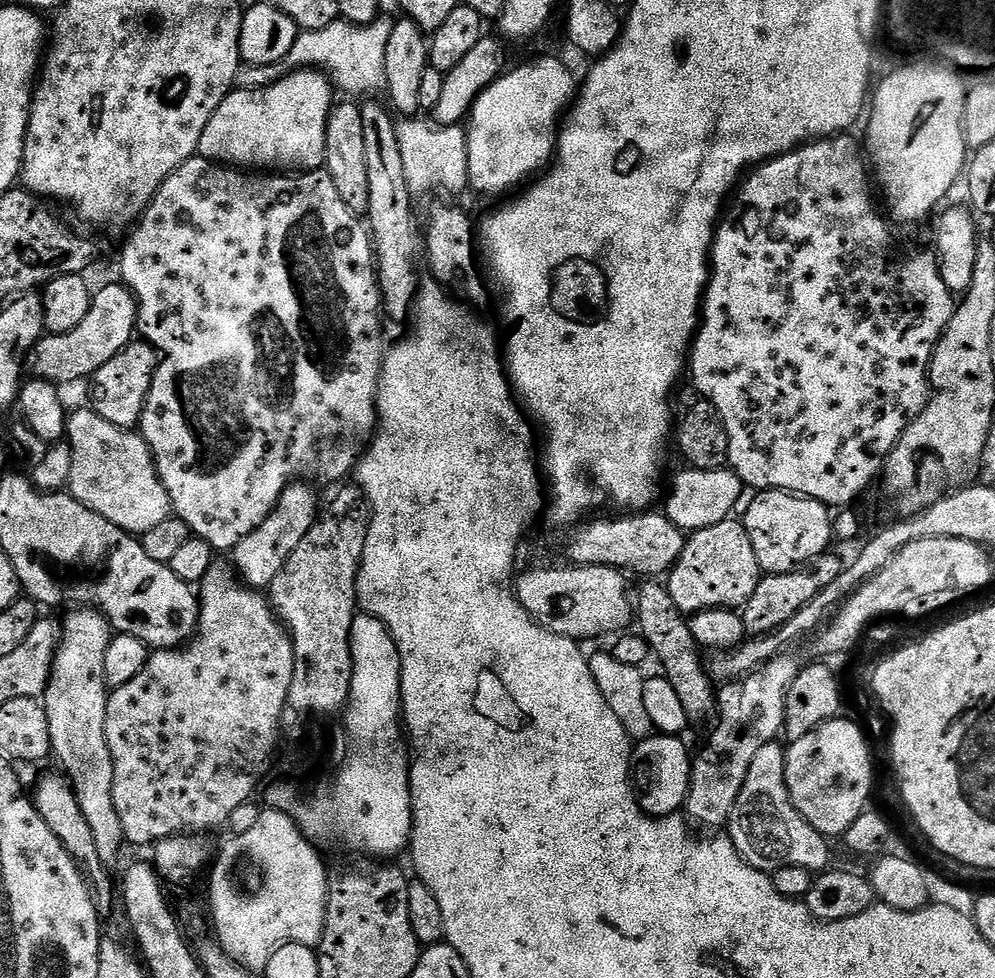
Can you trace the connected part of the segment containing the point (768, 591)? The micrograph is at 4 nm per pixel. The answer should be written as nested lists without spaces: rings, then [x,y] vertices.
[[[832,550],[826,551],[809,564],[803,564],[801,568],[795,568],[786,574],[761,575],[754,594],[750,594],[742,609],[745,633],[749,637],[773,635],[782,626],[786,626],[786,622],[790,622],[790,618],[794,618],[798,610],[814,602],[814,598],[818,598],[818,594],[822,594],[822,590],[826,590],[826,586],[830,586],[830,582],[834,582],[834,578],[844,572],[846,560],[834,553]]]

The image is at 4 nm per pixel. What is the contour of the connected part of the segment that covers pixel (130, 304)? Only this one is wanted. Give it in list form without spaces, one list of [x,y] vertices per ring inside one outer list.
[[[122,282],[104,284],[95,289],[90,314],[82,323],[61,336],[45,335],[30,353],[30,372],[33,377],[50,380],[57,386],[65,386],[71,380],[87,381],[114,354],[133,343],[136,327],[136,295]]]

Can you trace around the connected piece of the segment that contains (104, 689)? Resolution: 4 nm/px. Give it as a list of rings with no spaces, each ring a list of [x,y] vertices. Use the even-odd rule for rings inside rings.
[[[76,606],[65,620],[62,620],[62,639],[60,648],[52,663],[52,677],[42,697],[46,718],[50,718],[50,742],[52,756],[60,759],[59,767],[70,777],[72,788],[76,791],[78,806],[82,806],[82,815],[94,834],[94,846],[98,846],[98,856],[104,867],[112,870],[120,860],[120,851],[126,848],[122,818],[114,810],[114,762],[110,758],[110,746],[106,742],[106,702],[109,686],[104,681],[106,650],[114,635],[112,623],[103,612],[87,606]]]

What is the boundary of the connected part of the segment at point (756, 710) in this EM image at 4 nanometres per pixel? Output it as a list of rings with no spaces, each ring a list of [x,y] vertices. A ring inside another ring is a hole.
[[[788,655],[775,656],[764,667],[749,672],[747,676],[742,676],[738,680],[725,683],[721,687],[724,688],[721,692],[719,689],[718,712],[720,708],[720,717],[717,718],[716,725],[713,726],[712,733],[709,734],[708,741],[704,744],[704,749],[698,754],[695,753],[692,762],[686,812],[693,821],[696,819],[698,823],[705,824],[708,828],[716,828],[712,830],[723,829],[734,810],[734,802],[738,802],[742,782],[746,782],[746,773],[750,770],[750,762],[754,762],[754,757],[758,754],[758,750],[762,750],[762,746],[773,743],[783,733],[786,694],[790,690],[790,682],[794,682],[794,678],[802,667],[801,661],[798,662],[794,657]]]

